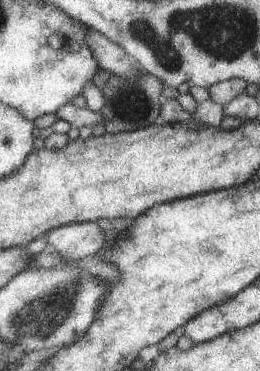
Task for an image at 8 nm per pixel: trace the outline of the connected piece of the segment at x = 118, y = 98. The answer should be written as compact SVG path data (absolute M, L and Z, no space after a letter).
M142 71L142 75L134 77L134 81L126 81L124 77L113 75L108 83L99 89L105 97L105 105L100 113L104 113L106 121L103 126L108 134L131 132L161 121L164 84L155 75Z

